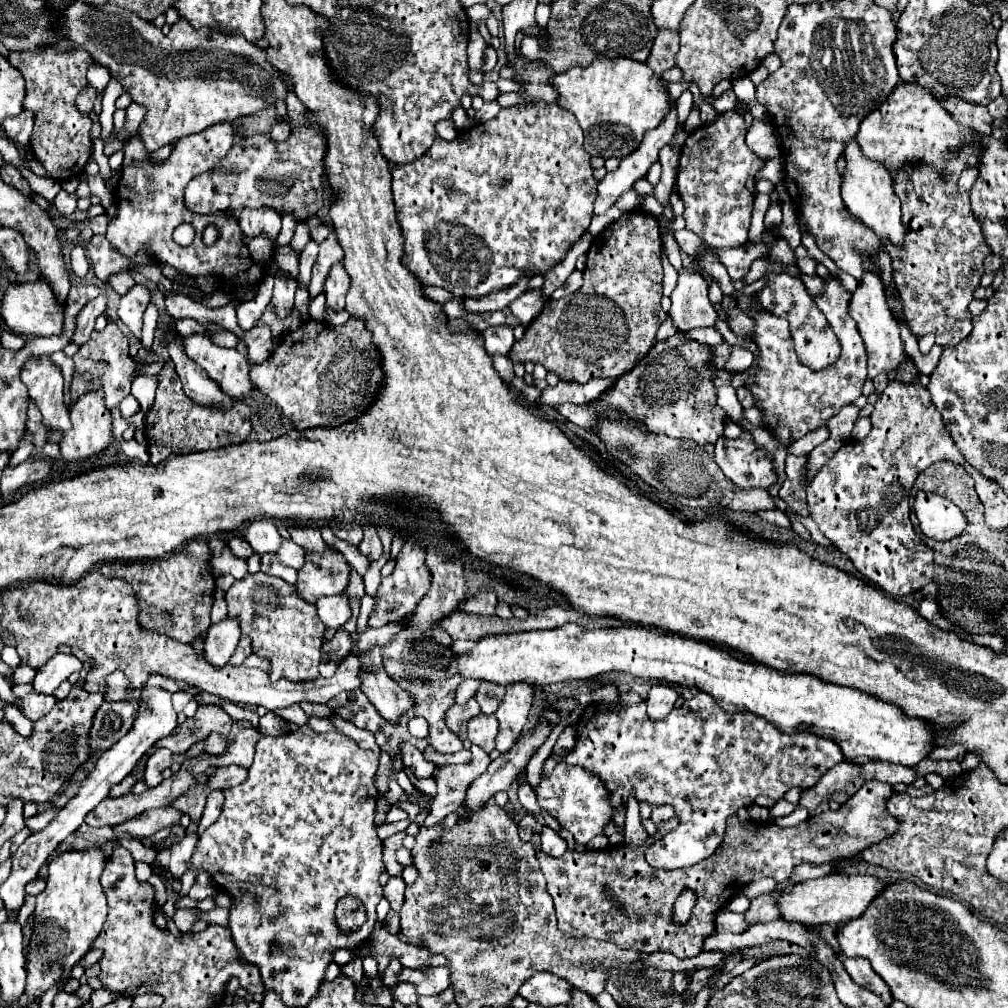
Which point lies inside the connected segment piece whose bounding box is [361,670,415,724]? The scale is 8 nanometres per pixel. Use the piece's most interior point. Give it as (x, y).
(392, 702)

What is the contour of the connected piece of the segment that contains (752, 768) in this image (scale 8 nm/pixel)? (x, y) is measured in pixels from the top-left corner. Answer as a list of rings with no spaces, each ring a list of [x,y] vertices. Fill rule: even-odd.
[[[705,692],[685,700],[681,708],[671,710],[661,720],[649,720],[645,702],[635,706],[595,702],[583,712],[581,722],[577,724],[575,750],[567,756],[567,764],[583,766],[585,770],[601,776],[615,810],[627,804],[631,790],[637,792],[639,802],[647,800],[651,806],[671,804],[675,808],[675,814],[681,818],[679,826],[647,848],[647,862],[653,868],[663,870],[689,868],[709,858],[723,840],[727,816],[749,806],[759,794],[781,800],[791,788],[811,788],[839,762],[843,762],[843,758],[835,742],[813,738],[813,734],[783,734],[777,726],[755,714],[729,714]]]

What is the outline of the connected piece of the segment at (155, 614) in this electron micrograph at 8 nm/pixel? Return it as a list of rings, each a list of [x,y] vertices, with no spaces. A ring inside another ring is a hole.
[[[207,540],[191,542],[179,552],[159,560],[145,560],[131,578],[135,586],[141,614],[139,622],[157,634],[165,634],[177,642],[193,644],[199,636],[205,636],[211,626],[211,604],[215,592],[215,578],[211,574],[211,550]],[[197,544],[197,546],[193,546]]]

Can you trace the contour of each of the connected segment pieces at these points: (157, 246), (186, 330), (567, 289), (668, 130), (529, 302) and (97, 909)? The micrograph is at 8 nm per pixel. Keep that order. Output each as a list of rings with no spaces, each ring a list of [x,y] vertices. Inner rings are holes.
[[[223,122],[211,126],[201,134],[191,134],[189,138],[175,140],[173,146],[173,154],[167,162],[151,164],[147,150],[145,146],[141,146],[141,140],[137,136],[133,136],[125,144],[123,174],[119,178],[117,190],[113,192],[113,200],[117,200],[119,212],[117,218],[109,222],[105,234],[107,240],[117,246],[123,256],[135,256],[137,250],[145,244],[151,250],[155,262],[165,262],[185,276],[209,274],[217,278],[219,284],[241,288],[259,284],[267,274],[269,264],[273,262],[273,250],[269,250],[269,242],[265,242],[265,238],[245,238],[237,226],[237,220],[233,218],[217,218],[217,214],[189,214],[189,210],[185,210],[183,206],[183,190],[187,180],[195,178],[201,172],[213,170],[213,166],[217,166],[217,162],[225,158],[229,146],[233,146],[231,124]],[[183,222],[189,222],[195,228],[195,240],[185,248],[175,244],[171,238],[173,230]],[[207,224],[213,224],[219,230],[219,240],[213,246],[205,246],[203,242],[203,230],[207,228]]]
[[[187,318],[177,320],[177,322],[175,322],[175,328],[179,328],[179,334],[181,334],[181,336],[193,336],[193,334],[203,332],[203,326],[201,326],[199,322],[187,320]]]
[[[575,270],[575,272],[567,278],[567,282],[551,294],[551,300],[559,300],[559,298],[565,298],[565,296],[569,296],[569,294],[577,292],[577,290],[581,288],[581,282],[583,282],[583,274]]]
[[[673,104],[669,118],[665,118],[665,122],[657,126],[657,130],[649,130],[649,134],[645,134],[641,148],[629,154],[629,158],[623,158],[619,162],[619,168],[607,172],[605,178],[597,184],[595,214],[607,212],[623,192],[631,190],[631,186],[649,172],[649,168],[659,160],[659,150],[671,142],[675,128],[677,128],[677,112]]]
[[[533,290],[533,292],[525,292],[519,298],[515,298],[509,304],[509,310],[519,322],[531,322],[543,310],[543,304],[545,302],[541,298],[541,290]]]
[[[101,848],[57,854],[49,862],[47,888],[37,896],[33,912],[33,934],[25,954],[27,984],[17,1000],[19,1006],[37,1002],[51,986],[63,988],[71,978],[73,966],[89,952],[93,940],[99,936],[107,916],[107,900],[99,884],[105,864],[107,856]]]

